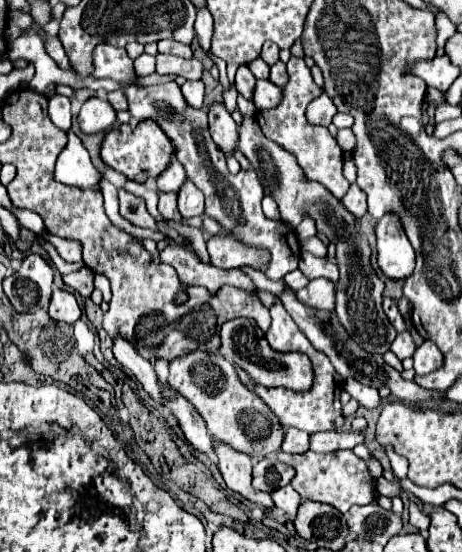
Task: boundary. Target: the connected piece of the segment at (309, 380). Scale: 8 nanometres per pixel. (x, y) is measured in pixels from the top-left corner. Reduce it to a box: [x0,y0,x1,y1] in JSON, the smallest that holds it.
[221,319,313,391]

